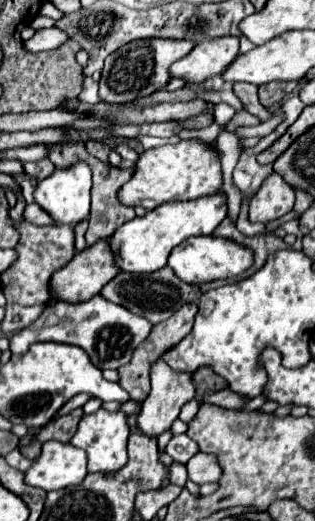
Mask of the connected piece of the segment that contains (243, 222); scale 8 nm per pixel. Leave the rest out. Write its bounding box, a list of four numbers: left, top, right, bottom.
[236,196,265,236]

